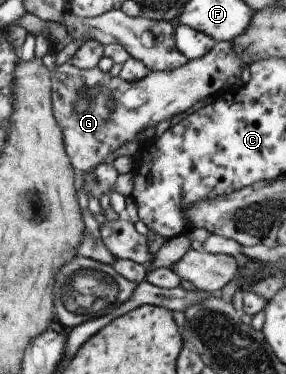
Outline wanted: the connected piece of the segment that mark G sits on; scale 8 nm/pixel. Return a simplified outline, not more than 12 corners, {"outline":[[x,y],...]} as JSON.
{"outline":[[230,42],[125,83],[69,61],[52,114],[76,173],[248,64]]}

